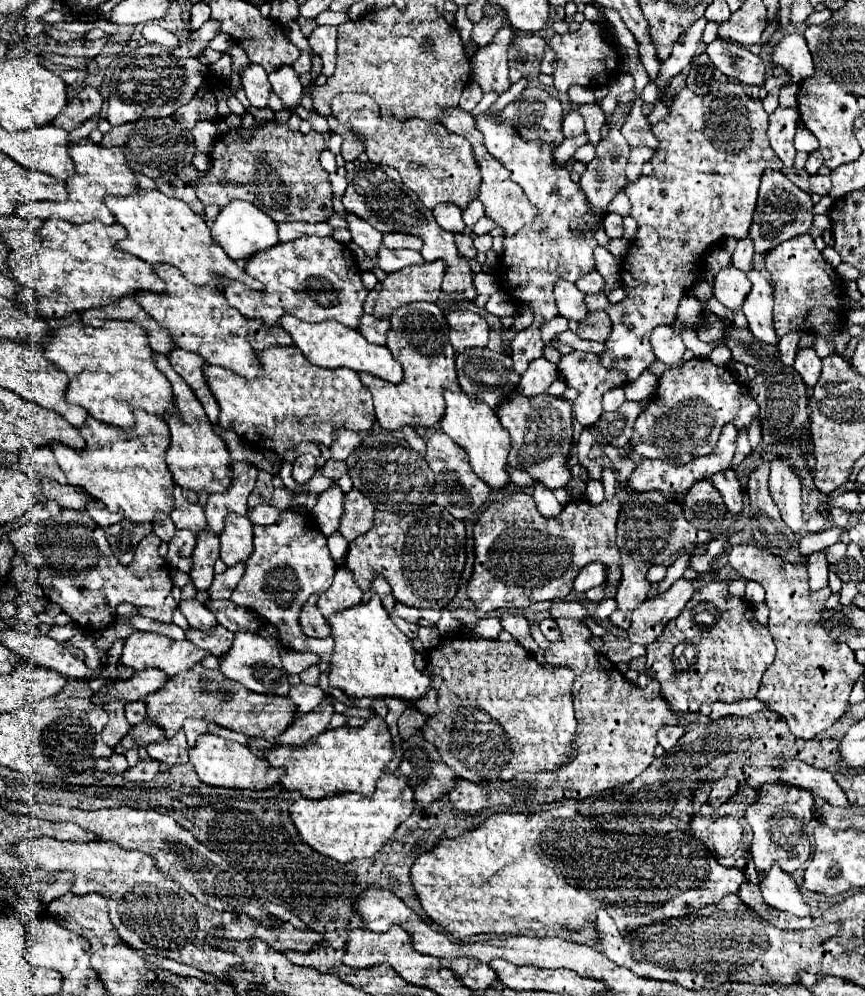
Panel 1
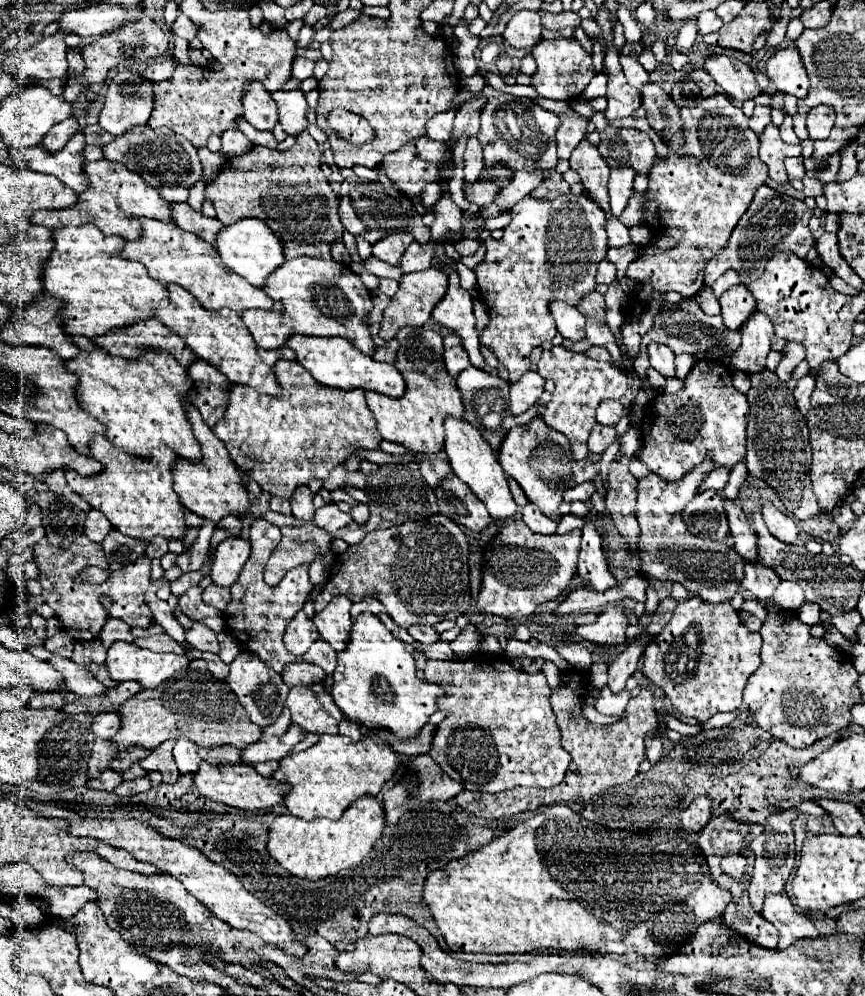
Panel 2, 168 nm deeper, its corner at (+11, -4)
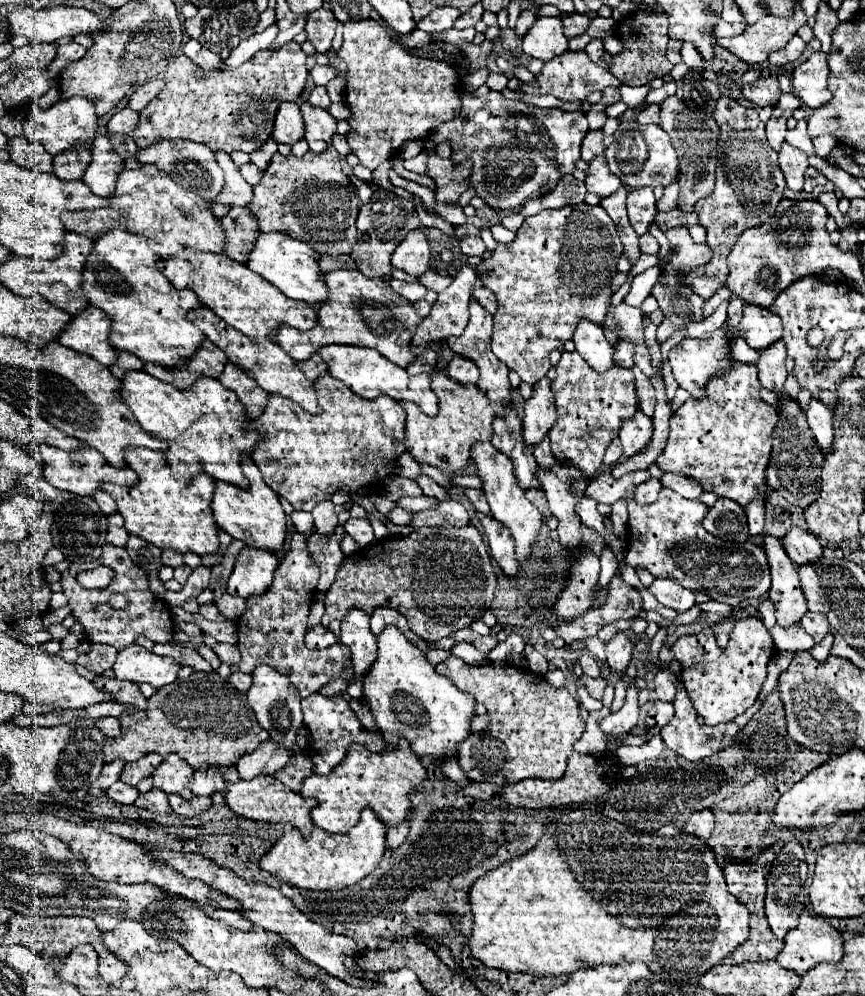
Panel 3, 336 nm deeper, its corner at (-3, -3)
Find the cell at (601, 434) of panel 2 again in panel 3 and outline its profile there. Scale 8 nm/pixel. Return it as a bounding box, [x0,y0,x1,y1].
[604,438,622,466]

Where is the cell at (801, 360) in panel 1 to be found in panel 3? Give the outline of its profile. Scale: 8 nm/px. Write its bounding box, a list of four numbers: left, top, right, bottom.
[808,398,834,452]

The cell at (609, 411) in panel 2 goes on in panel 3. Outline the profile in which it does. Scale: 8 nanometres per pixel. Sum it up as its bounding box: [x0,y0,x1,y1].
[618,410,652,458]

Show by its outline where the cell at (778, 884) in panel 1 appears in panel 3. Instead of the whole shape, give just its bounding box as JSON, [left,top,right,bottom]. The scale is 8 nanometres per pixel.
[776,908,844,976]

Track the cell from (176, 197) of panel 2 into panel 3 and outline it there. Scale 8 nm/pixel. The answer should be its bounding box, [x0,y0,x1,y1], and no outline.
[211,150,252,206]

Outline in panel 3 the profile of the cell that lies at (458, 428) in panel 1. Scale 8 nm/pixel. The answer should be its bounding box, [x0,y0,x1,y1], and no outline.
[470,442,544,560]

